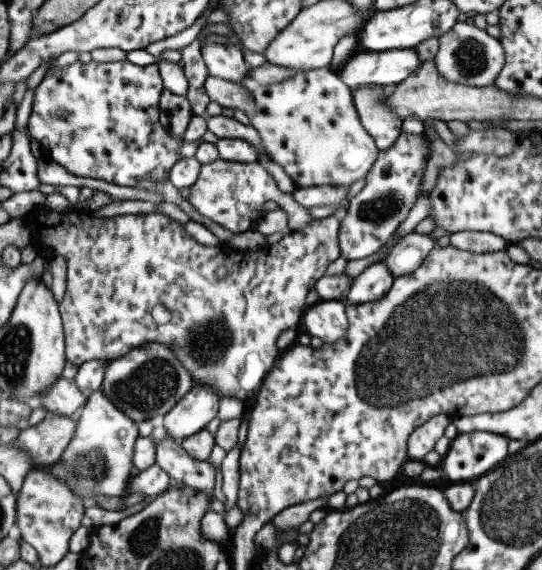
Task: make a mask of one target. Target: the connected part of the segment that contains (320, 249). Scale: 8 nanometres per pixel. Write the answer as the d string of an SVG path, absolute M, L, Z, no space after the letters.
M39 207L30 212L23 218L25 225L28 227L33 249L41 240L51 250L51 254L59 254L67 264L67 275L65 281L65 294L63 299L58 303L58 313L62 322L62 333L64 334L64 357L71 364L79 365L89 360L111 360L129 353L131 349L145 347L148 343L167 344L181 361L185 370L191 374L191 381L194 385L204 385L212 387L220 398L237 397L240 401L246 403L247 400L253 399L258 392L263 377L271 367L273 361L279 355L279 349L276 345L278 336L287 329L295 328L296 324L302 318L303 312L307 307L305 305L305 296L314 288L314 284L319 277L323 277L326 266L335 261L338 256L339 243L337 243L337 230L339 229L340 215L329 215L321 219L313 219L307 226L298 230L289 231L278 242L265 244L258 250L251 252L235 251L235 257L227 257L223 253L223 247L205 246L196 242L189 237L183 225L167 217L167 215L157 212L121 214L111 217L94 218L91 212L83 210L81 207L68 209L57 212Z

